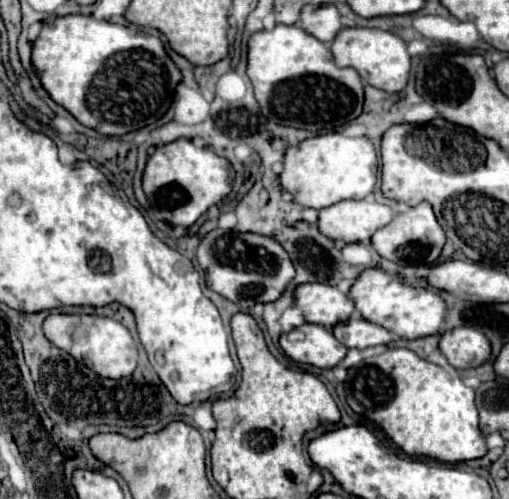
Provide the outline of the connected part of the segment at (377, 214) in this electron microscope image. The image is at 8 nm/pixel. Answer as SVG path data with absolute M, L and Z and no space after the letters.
M372 198L342 200L318 214L318 228L324 236L344 242L368 240L378 228L392 220L394 212Z

